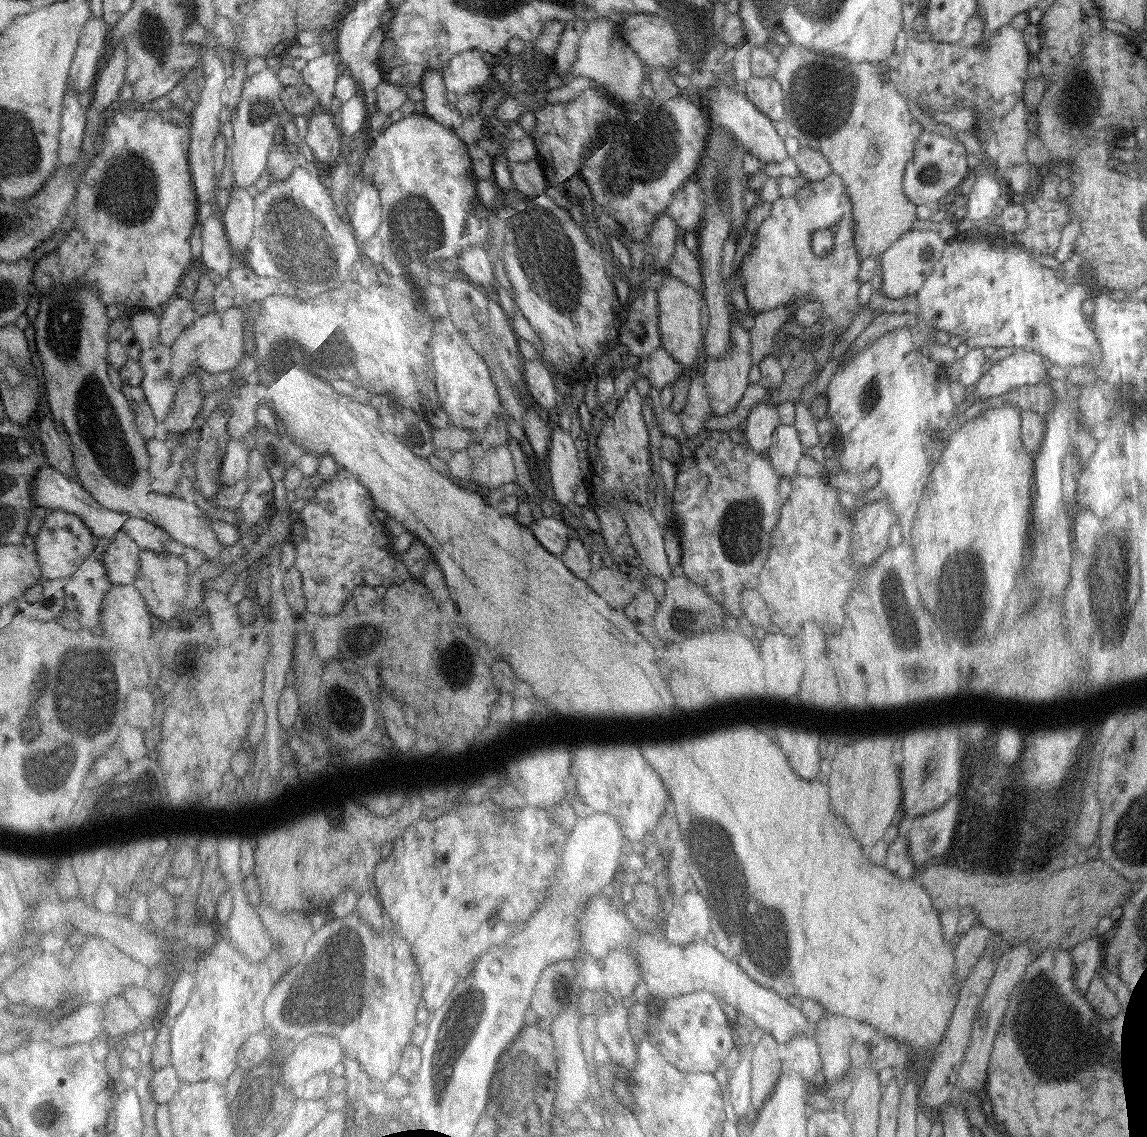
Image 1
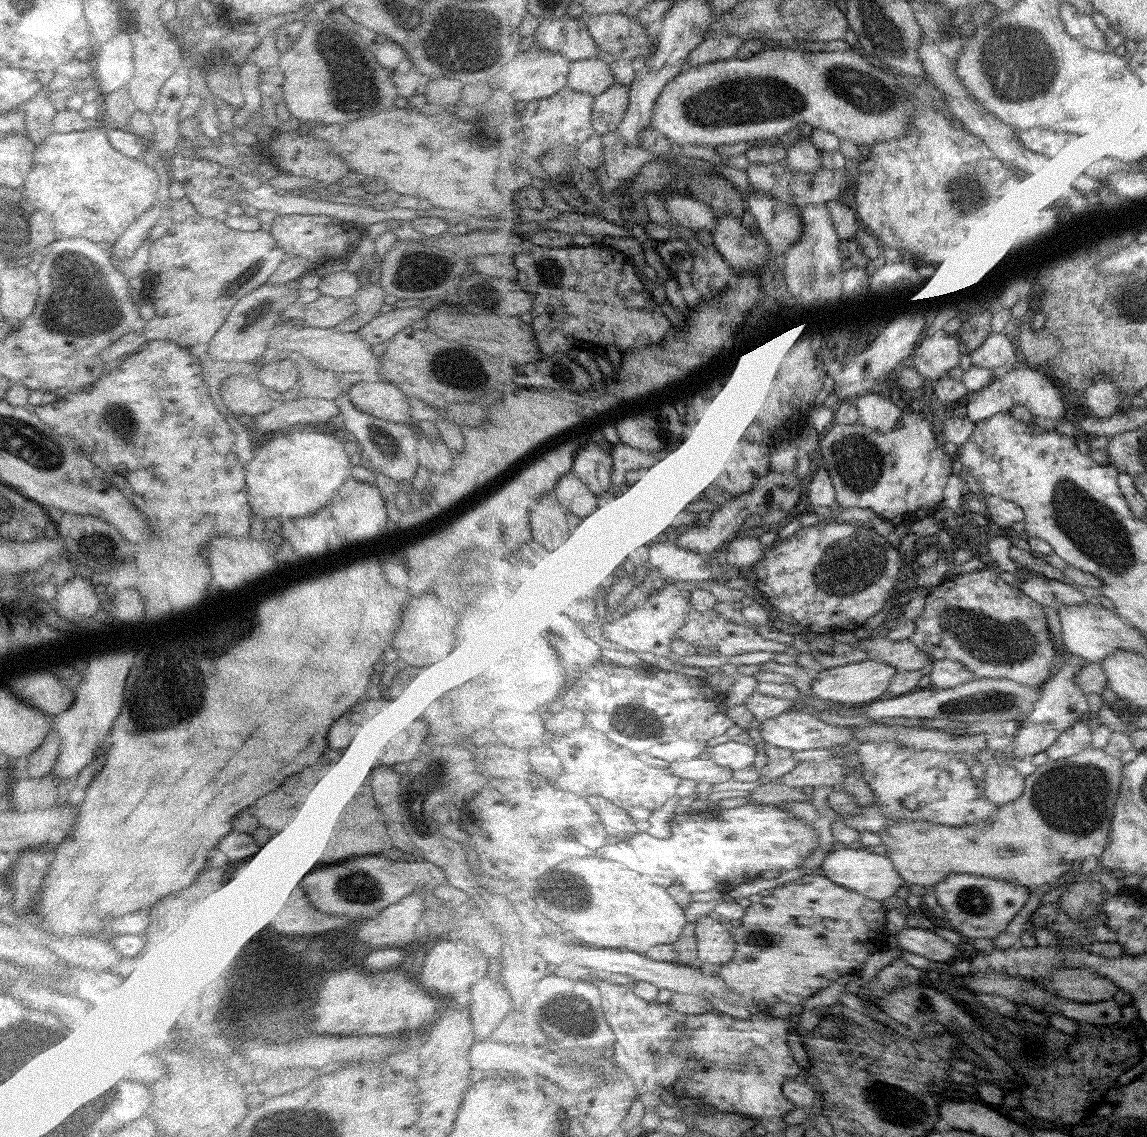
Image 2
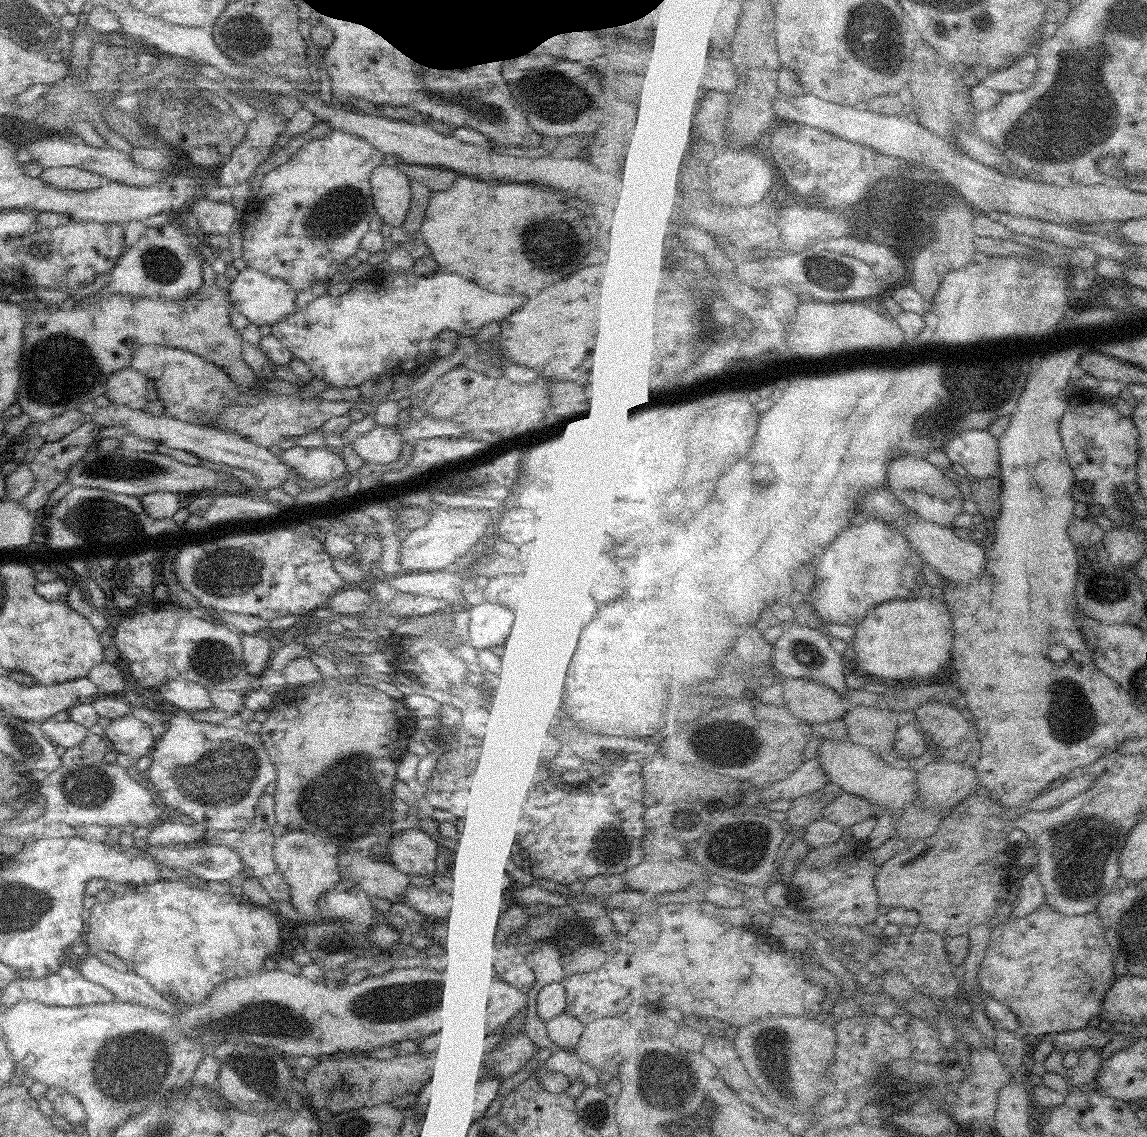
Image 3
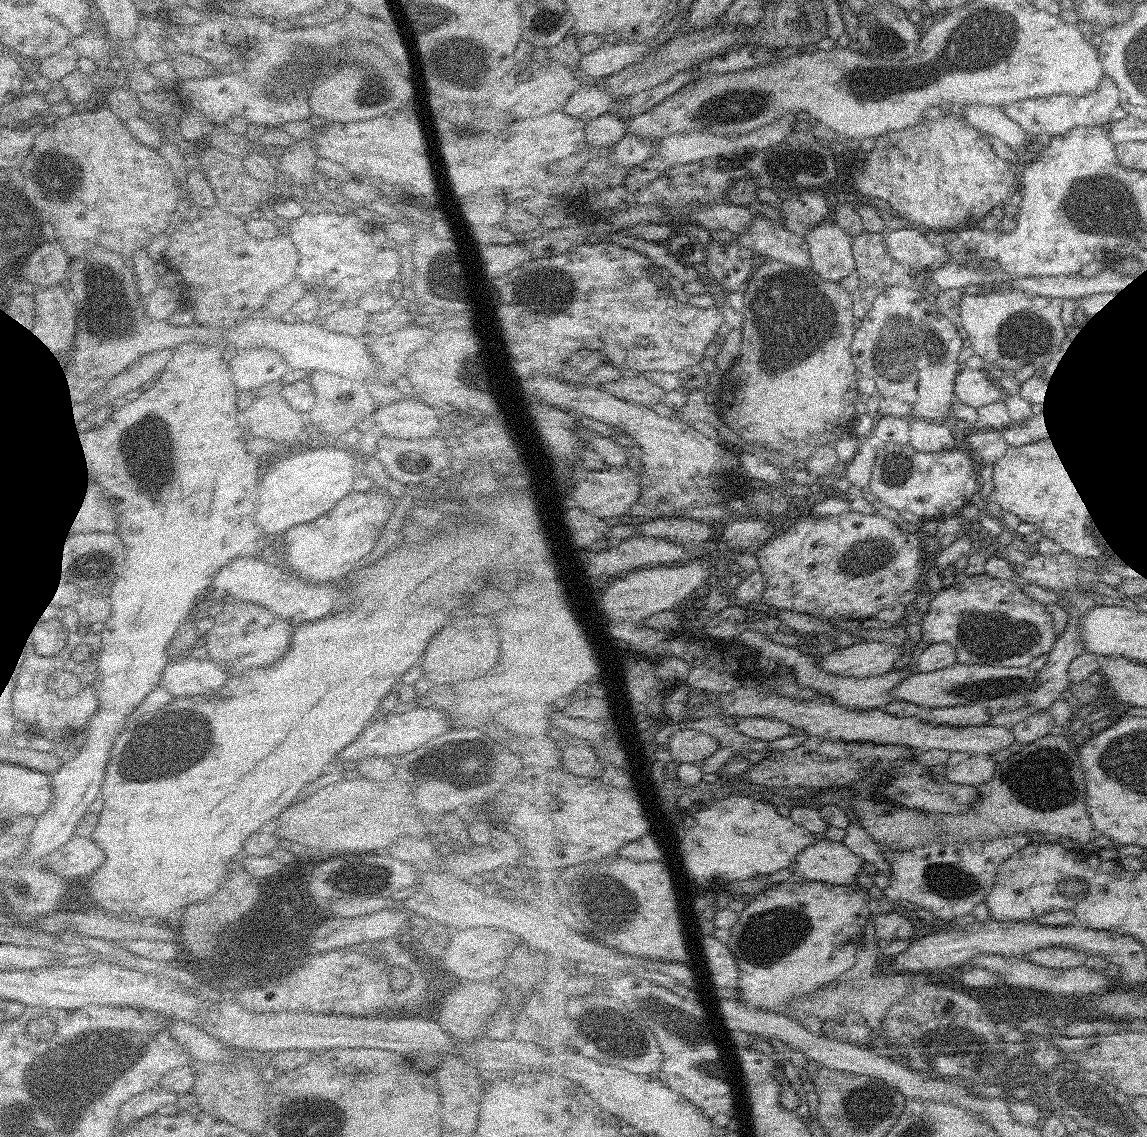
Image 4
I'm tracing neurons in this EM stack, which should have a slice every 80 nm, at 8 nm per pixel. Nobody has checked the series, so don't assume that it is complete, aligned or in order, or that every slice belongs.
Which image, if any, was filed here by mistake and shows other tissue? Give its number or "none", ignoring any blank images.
none

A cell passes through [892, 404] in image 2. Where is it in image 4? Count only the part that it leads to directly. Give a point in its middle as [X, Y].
[926, 438]

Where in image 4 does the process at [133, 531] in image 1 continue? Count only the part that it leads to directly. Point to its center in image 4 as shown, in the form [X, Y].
[608, 130]

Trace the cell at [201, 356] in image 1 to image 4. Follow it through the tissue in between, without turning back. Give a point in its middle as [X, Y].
[832, 251]

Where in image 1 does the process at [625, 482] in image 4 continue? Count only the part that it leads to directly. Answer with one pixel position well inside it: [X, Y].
[552, 530]

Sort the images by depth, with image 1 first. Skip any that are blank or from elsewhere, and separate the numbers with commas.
1, 2, 3, 4

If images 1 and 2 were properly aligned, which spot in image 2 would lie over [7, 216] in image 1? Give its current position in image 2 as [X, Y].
[953, 54]

